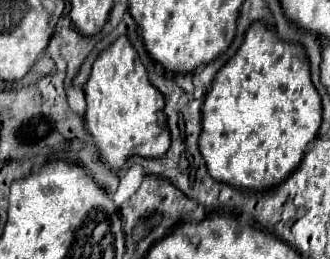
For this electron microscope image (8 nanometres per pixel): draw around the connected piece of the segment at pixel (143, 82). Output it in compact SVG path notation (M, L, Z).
M119 37L97 57L91 77L85 85L85 99L85 125L95 141L99 159L111 169L121 169L133 155L157 159L169 149L171 137L167 117L163 113L163 95L151 85L141 59L127 37Z

